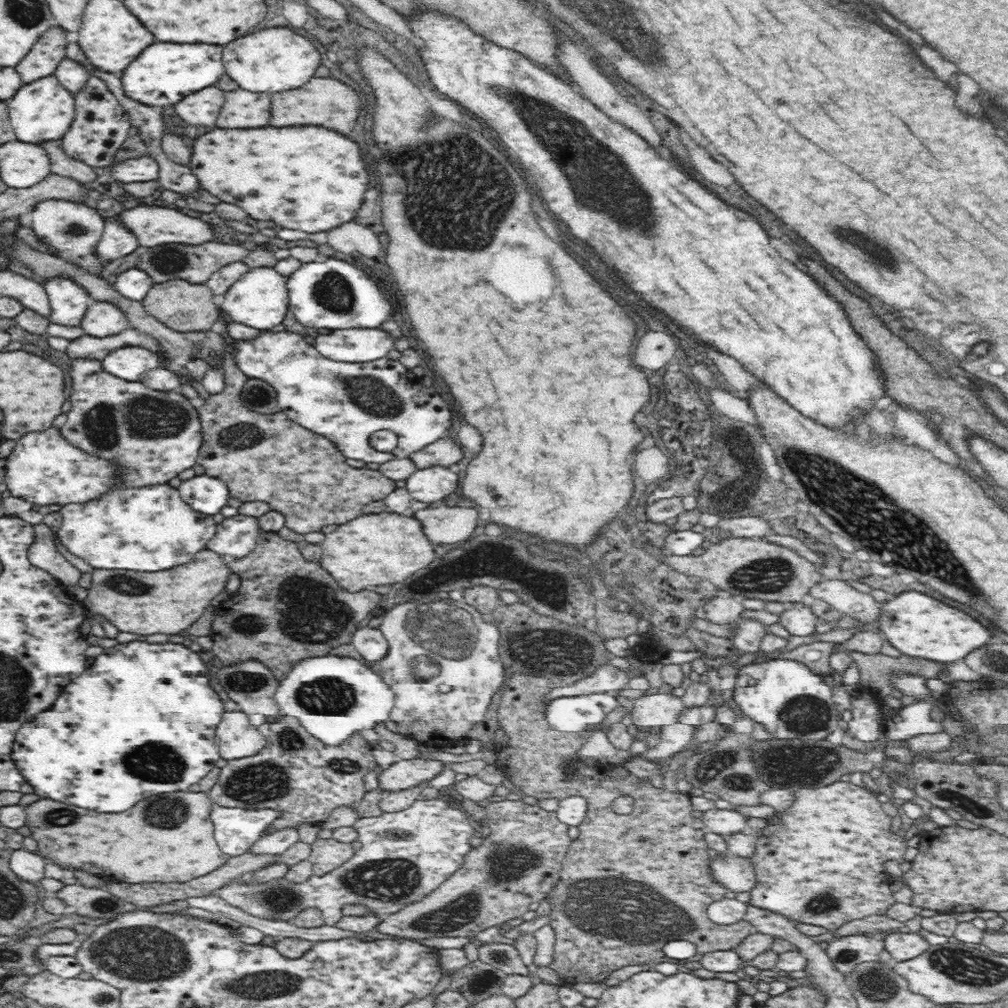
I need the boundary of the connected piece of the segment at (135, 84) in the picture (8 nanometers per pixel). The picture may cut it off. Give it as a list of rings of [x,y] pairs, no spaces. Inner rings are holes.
[[[156,42],[148,46],[136,58],[136,62],[126,66],[126,70],[120,76],[122,76],[122,89],[128,97],[145,105],[164,107],[175,105],[190,92],[214,86],[222,74],[224,74],[222,46]]]

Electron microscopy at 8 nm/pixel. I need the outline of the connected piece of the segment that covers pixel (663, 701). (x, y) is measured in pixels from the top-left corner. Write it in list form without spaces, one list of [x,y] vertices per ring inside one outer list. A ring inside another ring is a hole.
[[[650,692],[634,699],[628,707],[628,715],[636,727],[656,731],[663,726],[674,724],[684,711],[685,704],[682,697],[676,697],[671,692]]]

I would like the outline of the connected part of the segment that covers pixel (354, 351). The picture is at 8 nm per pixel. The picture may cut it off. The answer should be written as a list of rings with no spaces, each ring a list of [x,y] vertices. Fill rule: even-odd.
[[[348,328],[348,330],[334,330],[332,334],[324,334],[315,338],[313,347],[330,360],[338,362],[370,362],[384,358],[394,348],[394,338],[378,328]]]

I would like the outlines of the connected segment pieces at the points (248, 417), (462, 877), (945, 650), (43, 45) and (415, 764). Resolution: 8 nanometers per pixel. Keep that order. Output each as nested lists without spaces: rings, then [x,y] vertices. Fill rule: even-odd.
[[[228,356],[223,362],[225,388],[220,394],[210,395],[197,404],[200,423],[202,424],[203,444],[200,447],[197,465],[206,469],[205,475],[221,479],[229,487],[229,496],[244,502],[267,502],[271,508],[284,515],[285,524],[305,535],[308,532],[320,531],[328,524],[342,524],[362,514],[362,508],[368,502],[382,500],[396,490],[396,482],[384,478],[380,470],[352,468],[346,464],[346,458],[337,445],[320,434],[306,430],[288,419],[282,412],[259,414],[244,407],[240,399],[242,388],[249,379],[235,364],[234,358]],[[350,490],[350,502],[344,500],[344,492]]]
[[[520,800],[488,802],[485,810],[489,818],[490,834],[482,837],[479,846],[470,849],[461,868],[423,900],[394,914],[384,915],[383,921],[376,928],[378,932],[410,939],[460,936],[474,938],[480,930],[496,928],[509,920],[520,919],[530,911],[531,904],[547,899],[547,895],[560,883],[562,862],[572,842],[567,833],[569,824],[560,822],[554,811],[546,811],[537,804],[531,805]]]
[[[900,592],[890,595],[887,600],[880,602],[880,616],[876,618],[878,632],[902,654],[936,660],[936,662],[960,661],[973,650],[984,648],[990,642],[990,632],[952,606],[946,606],[926,594],[918,592]]]
[[[58,26],[48,29],[33,44],[30,53],[16,66],[22,82],[34,82],[54,74],[66,55],[66,46],[71,35]]]
[[[414,757],[396,759],[395,763],[379,775],[379,788],[386,792],[406,790],[430,782],[446,769],[446,764],[436,759]]]

